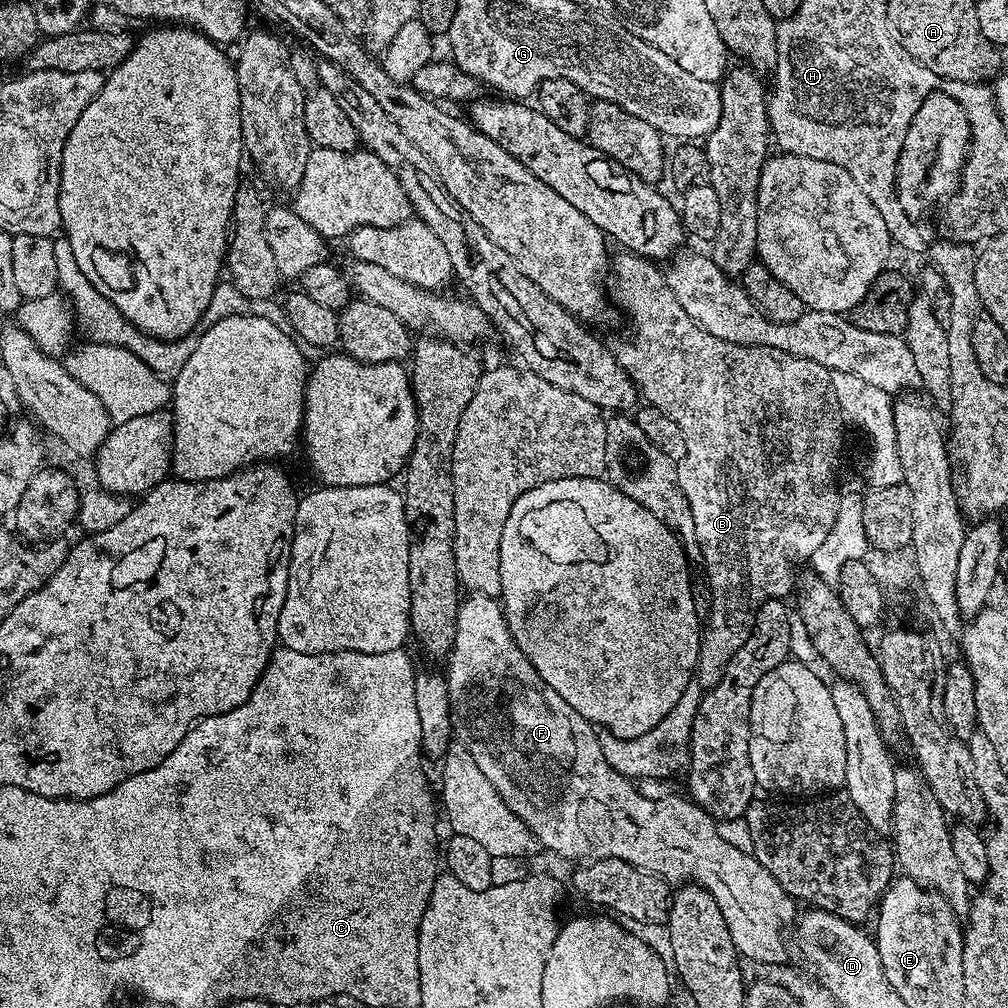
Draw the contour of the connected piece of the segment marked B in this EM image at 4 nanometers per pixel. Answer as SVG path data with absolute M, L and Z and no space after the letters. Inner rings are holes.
M620 250L611 257L610 260L610 276L616 280L616 292L614 288L614 300L620 303L622 311L628 315L628 320L632 323L632 337L624 340L620 345L615 345L614 355L617 362L622 366L622 370L626 370L626 374L631 376L632 381L636 383L639 395L644 396L651 407L659 410L671 423L678 426L678 430L682 430L682 438L686 442L686 454L682 454L682 458L676 465L676 473L678 474L678 486L682 486L682 494L686 494L686 502L690 502L690 514L694 514L694 534L698 534L698 546L702 550L702 569L703 575L708 581L708 593L710 594L710 610L706 617L706 623L702 628L700 638L700 653L698 654L698 662L696 663L696 671L694 678L699 682L704 690L711 690L722 678L722 674L726 670L726 666L730 666L730 658L734 658L734 654L738 654L738 650L742 650L742 646L746 642L746 638L750 638L750 634L754 630L754 618L756 611L762 606L762 602L767 600L784 600L792 592L792 555L795 552L801 552L804 558L811 558L814 550L818 550L818 546L822 546L822 542L826 542L826 534L830 534L830 526L834 526L834 518L838 518L838 506L840 505L840 497L842 488L836 485L836 475L840 472L840 455L844 452L844 424L846 425L846 417L841 412L838 404L837 395L834 394L834 385L831 381L833 373L828 371L826 366L818 366L818 362L810 362L810 358L798 358L794 354L786 354L782 350L774 350L770 346L738 346L734 342L722 342L722 338L714 338L714 334L706 334L706 330L702 330L702 326L698 326L694 322L694 318L690 318L690 314L686 314L686 310L682 310L682 306L678 302L678 298L674 298L674 290L670 290L667 275L663 271L660 272L655 263L646 259L645 256L637 256L636 253L627 250Z

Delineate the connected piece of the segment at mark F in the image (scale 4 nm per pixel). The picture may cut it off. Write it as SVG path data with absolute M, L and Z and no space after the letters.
M474 592L461 599L460 609L456 614L456 633L452 643L452 651L448 653L446 663L448 663L446 679L448 681L448 701L450 702L450 722L452 723L453 737L463 744L465 750L472 755L478 770L482 770L482 774L486 774L486 780L490 782L490 786L494 786L494 790L498 790L502 802L506 802L508 809L514 814L518 814L518 818L522 818L522 822L536 835L536 843L541 849L549 848L554 855L561 856L564 860L576 860L575 862L618 858L630 862L636 868L641 868L643 872L649 872L652 876L660 876L663 880L691 882L702 886L714 896L714 902L718 902L718 910L722 910L722 918L726 918L726 930L730 930L730 938L734 938L734 946L745 961L757 960L760 964L780 964L783 962L784 944L780 941L780 931L783 930L784 924L789 923L788 925L791 925L793 923L794 917L797 915L797 901L789 896L786 890L782 890L782 886L776 881L774 874L770 874L770 870L766 870L766 866L757 862L751 851L744 849L743 852L738 845L731 844L716 829L718 824L713 816L706 810L699 808L691 798L685 798L683 795L681 795L682 797L675 796L675 794L666 795L661 800L646 798L631 779L607 764L607 760L602 754L602 746L599 745L597 729L589 720L582 718L582 714L578 714L578 710L574 710L574 706L570 706L570 702L558 698L558 694L554 694L554 690L550 690L550 686L546 686L546 682L542 682L542 678L534 670L534 666L530 666L526 654L522 654L522 650L518 650L518 646L508 629L508 623L504 621L504 610L500 607L500 601L497 597Z

